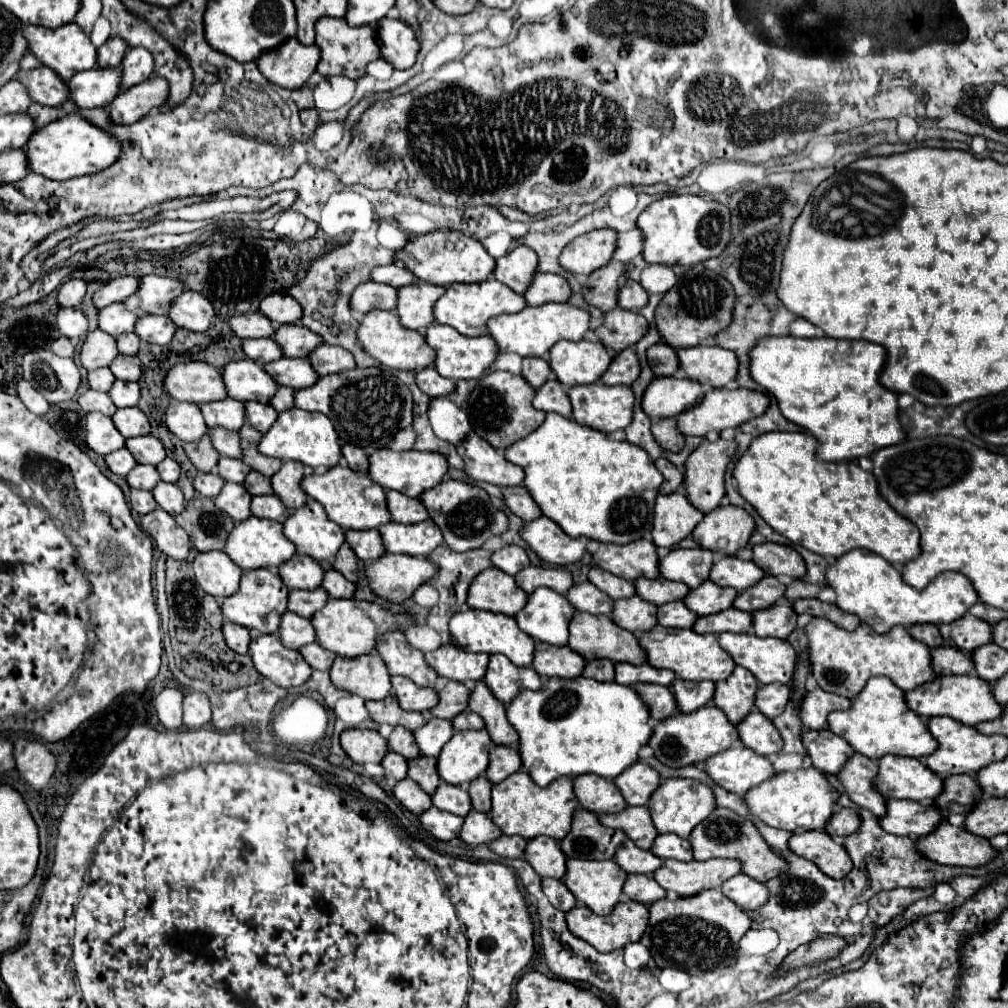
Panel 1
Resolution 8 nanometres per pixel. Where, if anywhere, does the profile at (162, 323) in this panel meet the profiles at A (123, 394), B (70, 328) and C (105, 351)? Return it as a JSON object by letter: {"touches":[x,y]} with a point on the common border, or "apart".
{"A":"apart","B":"apart","C":"apart"}

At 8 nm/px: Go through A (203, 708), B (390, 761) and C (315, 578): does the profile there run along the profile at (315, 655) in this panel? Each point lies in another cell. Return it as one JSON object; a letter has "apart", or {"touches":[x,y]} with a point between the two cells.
{"A":"apart","B":"apart","C":"apart"}

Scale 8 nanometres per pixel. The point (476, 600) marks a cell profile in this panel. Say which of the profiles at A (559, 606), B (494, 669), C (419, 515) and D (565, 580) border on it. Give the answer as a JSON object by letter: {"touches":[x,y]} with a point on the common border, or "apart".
{"A":{"touches":[522,606]},"B":"apart","C":"apart","D":{"touches":[519,586]}}

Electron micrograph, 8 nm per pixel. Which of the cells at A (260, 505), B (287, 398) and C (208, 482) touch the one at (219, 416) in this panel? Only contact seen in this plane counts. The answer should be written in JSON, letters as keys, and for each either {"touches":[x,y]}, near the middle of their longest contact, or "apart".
{"A":"apart","B":"apart","C":"apart"}

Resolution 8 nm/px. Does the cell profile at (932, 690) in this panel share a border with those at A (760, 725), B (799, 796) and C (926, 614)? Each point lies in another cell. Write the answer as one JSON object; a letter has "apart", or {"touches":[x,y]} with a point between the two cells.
{"A":"apart","B":"apart","C":"apart"}

